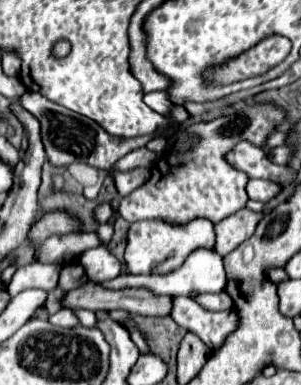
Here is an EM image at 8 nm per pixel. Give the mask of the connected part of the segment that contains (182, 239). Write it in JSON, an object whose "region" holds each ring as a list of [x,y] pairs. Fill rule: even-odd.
{"region":[[[195,219],[187,225],[169,225],[163,221],[137,221],[127,235],[125,263],[133,275],[167,275],[171,269],[179,269],[183,261],[199,247],[215,249],[215,229],[207,219]]]}

